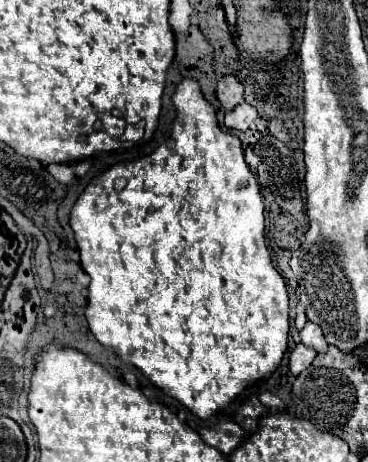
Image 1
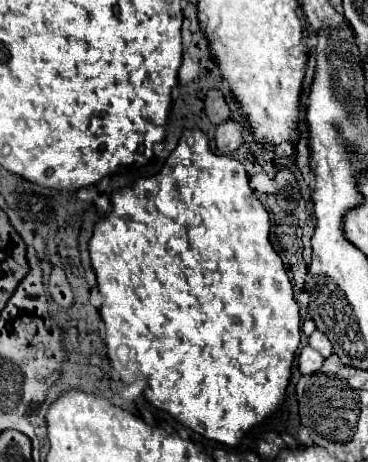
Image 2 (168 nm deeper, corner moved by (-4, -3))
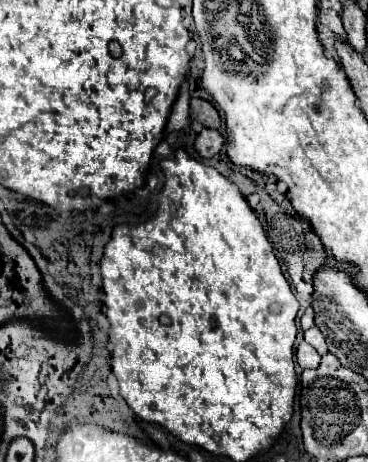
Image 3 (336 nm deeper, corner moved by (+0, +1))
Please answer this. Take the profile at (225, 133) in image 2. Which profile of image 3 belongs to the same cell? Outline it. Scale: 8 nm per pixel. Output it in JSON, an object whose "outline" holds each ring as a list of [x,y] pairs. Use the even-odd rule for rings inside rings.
{"outline":[[[205,127],[195,139],[195,149],[199,151],[201,157],[215,157],[221,151],[223,143],[225,143],[225,139],[217,129],[207,129]]]}

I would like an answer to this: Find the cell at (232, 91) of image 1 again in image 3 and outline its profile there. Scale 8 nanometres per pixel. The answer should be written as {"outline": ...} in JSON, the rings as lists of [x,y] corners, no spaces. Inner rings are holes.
{"outline":[[[191,99],[191,119],[199,121],[211,129],[219,129],[219,125],[221,125],[217,109],[205,99]]]}

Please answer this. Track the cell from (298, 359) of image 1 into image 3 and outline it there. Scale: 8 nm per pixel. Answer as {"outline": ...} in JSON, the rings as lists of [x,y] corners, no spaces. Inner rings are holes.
{"outline":[[[301,341],[299,345],[297,345],[297,351],[295,351],[295,359],[297,359],[297,363],[303,367],[303,369],[315,369],[317,365],[319,365],[319,353],[309,345],[309,343],[305,343],[305,341]]]}

